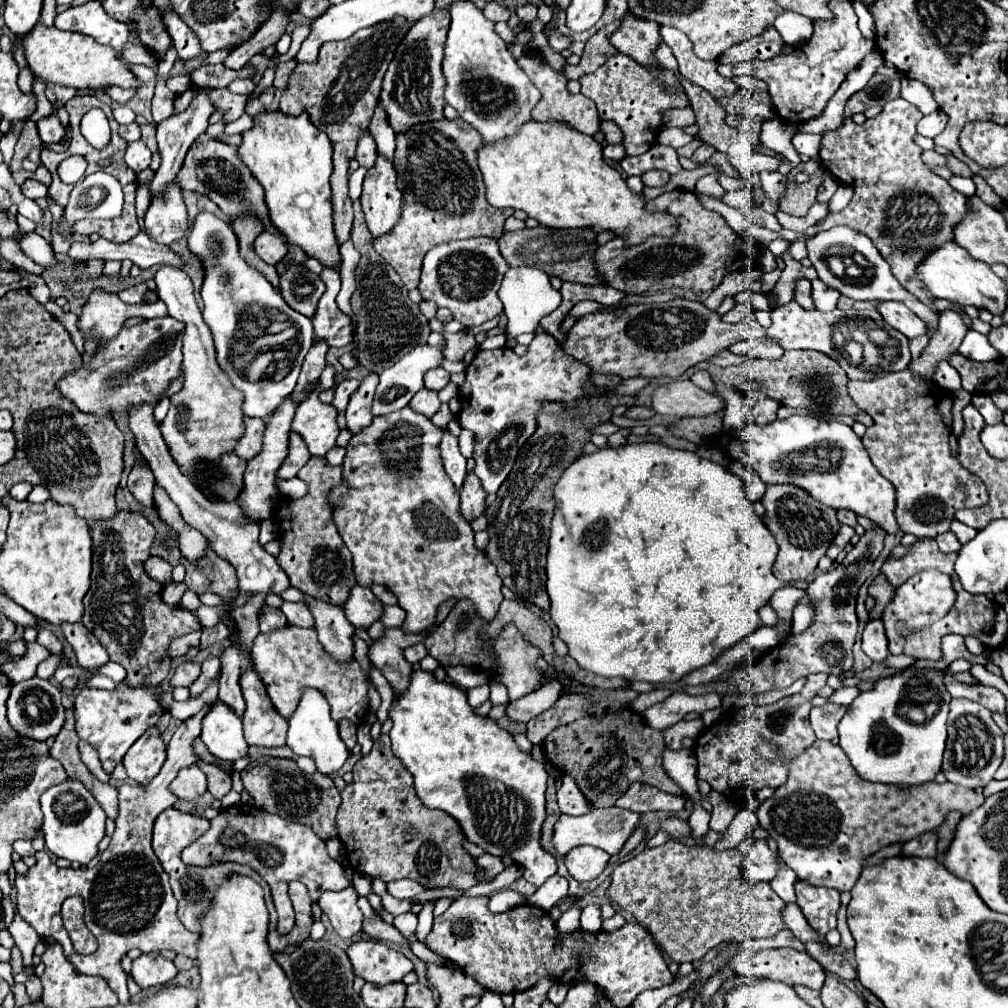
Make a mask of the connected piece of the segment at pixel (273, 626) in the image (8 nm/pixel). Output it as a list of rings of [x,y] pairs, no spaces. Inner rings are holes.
[[[268,606],[262,608],[262,612],[260,612],[260,632],[278,630],[278,628],[284,628],[286,624],[288,624],[286,616],[280,610],[274,610],[274,608],[268,608]]]

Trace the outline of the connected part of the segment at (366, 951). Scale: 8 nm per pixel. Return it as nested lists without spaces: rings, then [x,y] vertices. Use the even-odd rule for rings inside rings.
[[[378,940],[352,942],[346,954],[352,962],[354,976],[360,976],[374,986],[400,982],[412,970],[412,962],[404,954]]]

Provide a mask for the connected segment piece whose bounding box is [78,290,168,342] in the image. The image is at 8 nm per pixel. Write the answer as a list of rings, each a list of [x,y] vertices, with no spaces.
[[[98,290],[90,294],[78,322],[80,322],[80,330],[84,336],[96,334],[98,342],[106,342],[114,338],[114,334],[120,332],[120,328],[130,316],[156,318],[156,316],[166,316],[166,314],[168,314],[166,304],[162,300],[142,304],[142,306],[132,306],[132,304],[122,302],[114,294],[106,294]]]

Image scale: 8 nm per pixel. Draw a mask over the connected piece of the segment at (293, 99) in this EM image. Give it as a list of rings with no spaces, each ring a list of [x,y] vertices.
[[[392,18],[390,22],[364,28],[348,40],[326,42],[320,48],[320,56],[314,64],[298,62],[294,66],[288,78],[288,88],[280,96],[280,112],[290,116],[306,112],[310,116],[310,122],[318,130],[324,130],[332,142],[334,226],[340,244],[350,236],[354,220],[352,200],[348,196],[348,164],[356,156],[358,134],[362,134],[362,130],[368,132],[370,118],[374,116],[374,106],[378,104],[382,90],[382,78],[394,58],[398,42],[402,42],[410,26],[412,22],[406,18]]]

